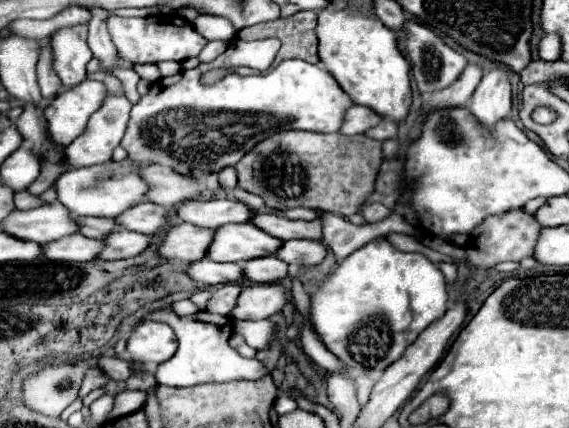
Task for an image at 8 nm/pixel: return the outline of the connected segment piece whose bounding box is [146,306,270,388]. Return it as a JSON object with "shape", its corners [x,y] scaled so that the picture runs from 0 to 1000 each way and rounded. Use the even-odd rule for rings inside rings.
{"shape":[[[292,715],[292,720],[267,724],[257,748],[281,748],[281,752],[295,757],[313,790],[313,822],[299,841],[281,850],[274,864],[278,897],[323,907],[323,902],[344,902],[344,897],[362,897],[362,893],[453,888],[460,879],[475,879],[475,864],[464,850],[457,850],[453,841],[425,836],[401,804],[401,794],[408,785],[408,748],[401,738],[390,738],[390,766],[387,766],[387,757],[383,757],[387,743],[380,734],[373,738],[366,729],[348,729],[337,743],[323,743]],[[359,738],[369,738],[369,748],[359,748]]]}

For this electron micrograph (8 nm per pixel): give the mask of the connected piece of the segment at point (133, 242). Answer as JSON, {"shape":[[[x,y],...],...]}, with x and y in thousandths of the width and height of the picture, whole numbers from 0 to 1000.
{"shape":[[[211,537],[211,542],[193,542],[190,551],[183,551],[179,565],[186,570],[186,579],[179,579],[172,603],[176,607],[207,607],[207,603],[228,603],[228,598],[253,589],[253,579],[264,570],[264,551]]]}

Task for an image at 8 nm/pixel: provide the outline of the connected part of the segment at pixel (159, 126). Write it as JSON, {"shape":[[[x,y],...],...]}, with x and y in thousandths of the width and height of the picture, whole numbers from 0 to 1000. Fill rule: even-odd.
{"shape":[[[390,131],[376,145],[351,150],[341,164],[320,164],[309,178],[281,182],[267,196],[264,215],[243,234],[232,252],[232,271],[218,313],[218,350],[236,379],[299,388],[306,402],[337,407],[376,407],[390,393],[415,388],[429,355],[439,355],[446,336],[457,336],[467,318],[496,304],[541,304],[541,308],[594,308],[605,262],[615,252],[615,229],[591,196],[591,187],[562,154],[534,140],[499,140],[489,159],[471,164],[467,178],[418,178],[401,173],[376,201],[351,196],[351,178],[373,159],[390,159]]]}

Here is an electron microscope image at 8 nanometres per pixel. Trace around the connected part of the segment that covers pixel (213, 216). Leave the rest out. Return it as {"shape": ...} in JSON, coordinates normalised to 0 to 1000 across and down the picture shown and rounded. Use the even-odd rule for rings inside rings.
{"shape":[[[330,467],[313,481],[313,509],[320,519],[348,523],[355,533],[383,533],[390,523],[425,523],[446,505],[446,491],[418,467]]]}

